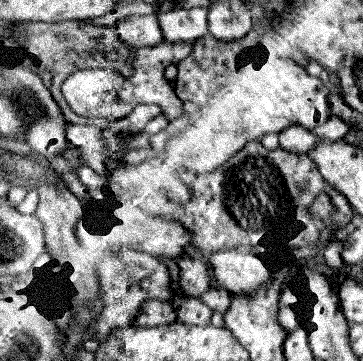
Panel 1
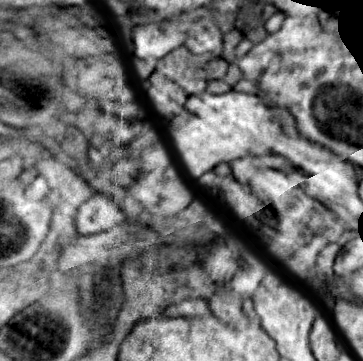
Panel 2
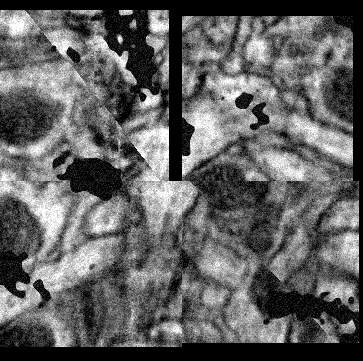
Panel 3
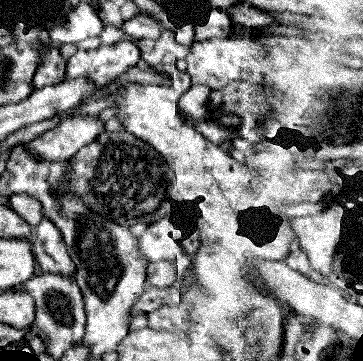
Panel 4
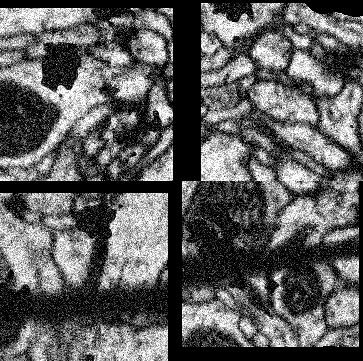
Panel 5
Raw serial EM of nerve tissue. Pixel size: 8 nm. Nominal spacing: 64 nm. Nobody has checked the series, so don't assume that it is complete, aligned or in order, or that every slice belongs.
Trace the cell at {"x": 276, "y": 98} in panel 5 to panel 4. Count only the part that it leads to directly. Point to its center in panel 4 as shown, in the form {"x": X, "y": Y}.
{"x": 106, "y": 63}

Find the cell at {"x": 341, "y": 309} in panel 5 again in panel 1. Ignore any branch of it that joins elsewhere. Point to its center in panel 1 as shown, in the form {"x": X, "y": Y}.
{"x": 359, "y": 305}

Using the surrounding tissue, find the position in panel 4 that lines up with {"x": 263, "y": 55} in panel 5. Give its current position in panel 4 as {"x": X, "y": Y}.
{"x": 123, "y": 16}

